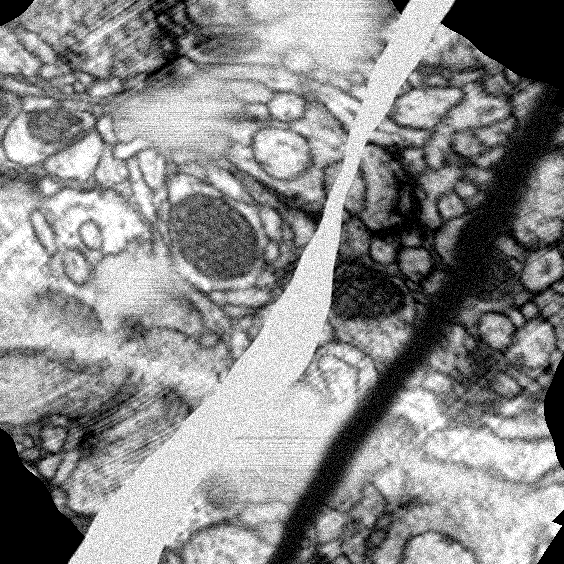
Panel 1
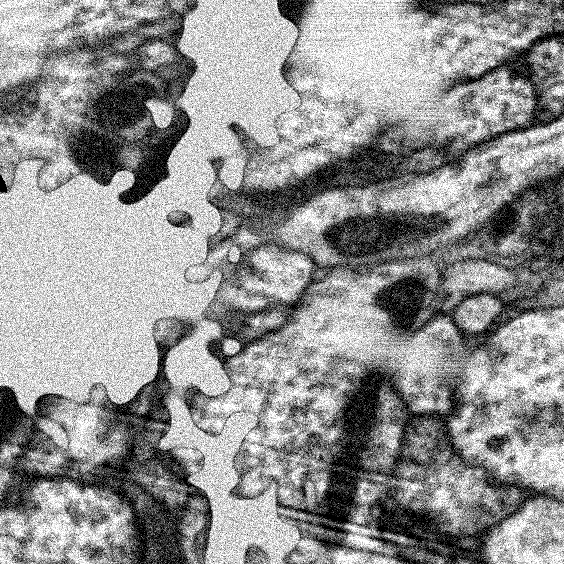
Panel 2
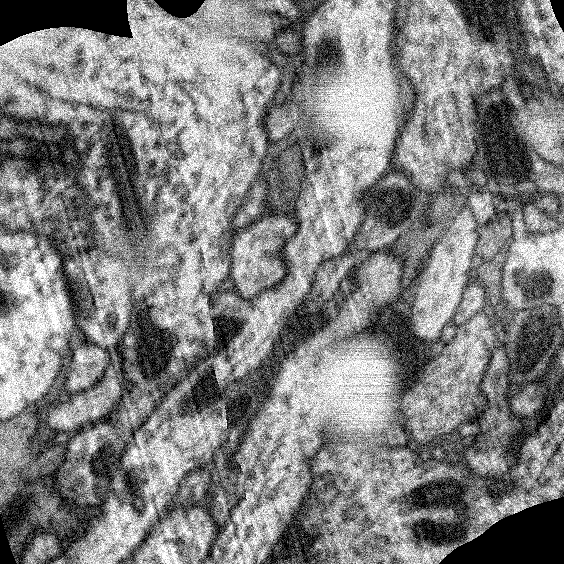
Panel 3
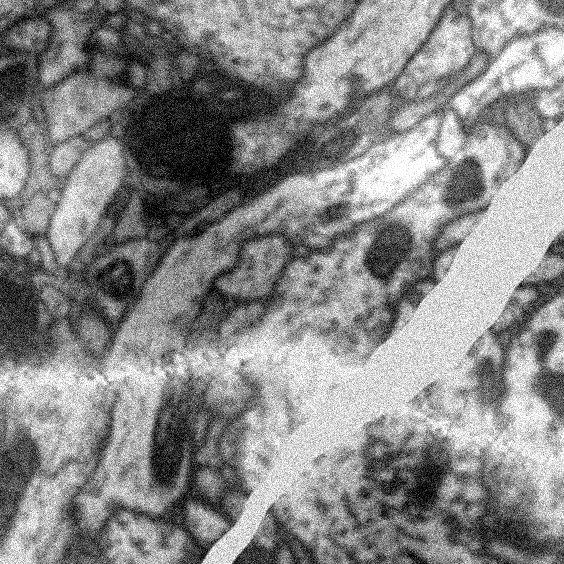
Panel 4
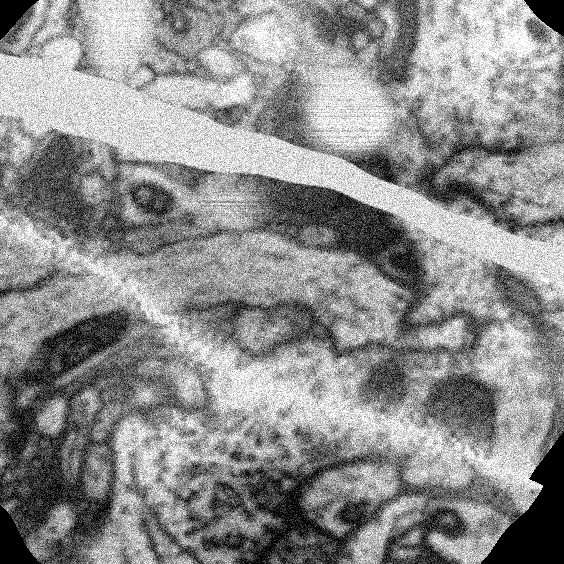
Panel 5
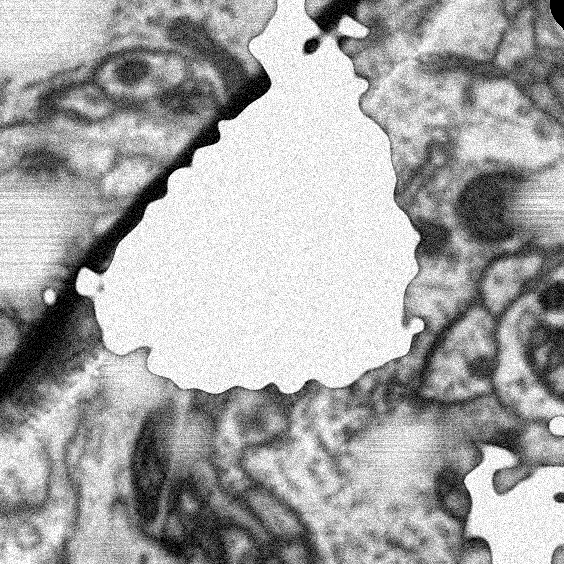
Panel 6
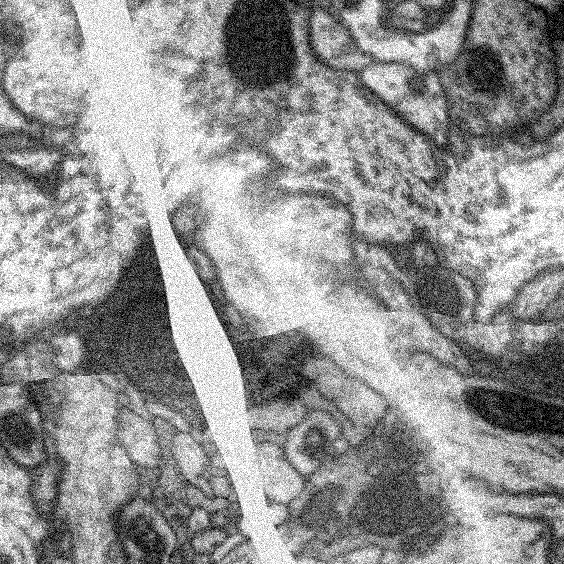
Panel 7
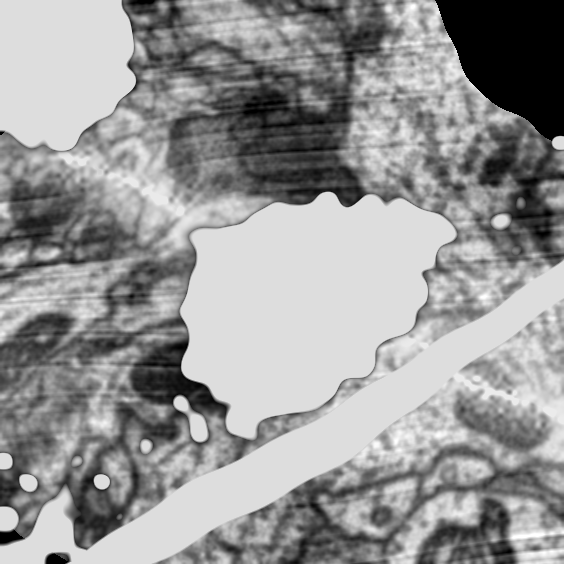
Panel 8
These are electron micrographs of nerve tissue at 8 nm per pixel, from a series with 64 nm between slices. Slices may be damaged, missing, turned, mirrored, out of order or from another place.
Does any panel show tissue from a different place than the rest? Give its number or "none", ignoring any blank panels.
1

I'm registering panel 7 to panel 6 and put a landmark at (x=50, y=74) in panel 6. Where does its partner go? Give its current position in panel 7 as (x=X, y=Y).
(x=24, y=502)

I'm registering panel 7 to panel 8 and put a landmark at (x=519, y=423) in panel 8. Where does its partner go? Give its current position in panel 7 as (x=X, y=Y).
(x=268, y=14)

